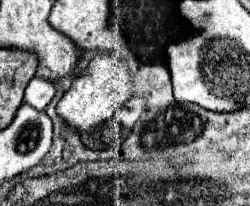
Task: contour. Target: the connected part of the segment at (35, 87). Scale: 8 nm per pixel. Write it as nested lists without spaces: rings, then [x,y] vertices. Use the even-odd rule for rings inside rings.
[[[33,77],[25,89],[25,103],[37,111],[43,111],[51,103],[53,95],[55,95],[55,87],[51,81]]]

